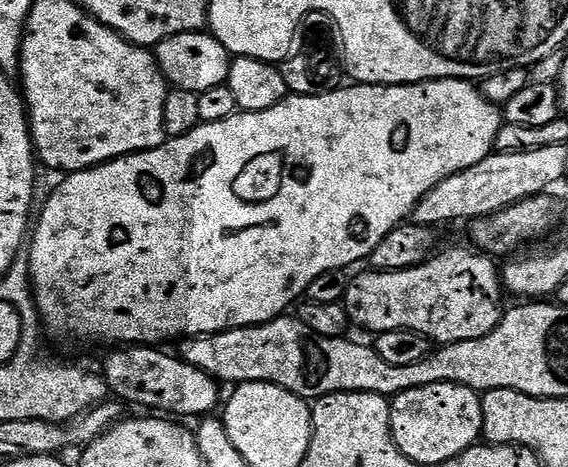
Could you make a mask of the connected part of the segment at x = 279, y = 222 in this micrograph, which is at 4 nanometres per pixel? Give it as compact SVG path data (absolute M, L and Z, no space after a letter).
M424 80L418 84L359 84L353 82L350 85L350 88L342 86L336 88L333 92L319 94L318 96L295 96L290 94L275 106L271 106L271 110L263 110L262 112L243 112L238 110L231 118L223 118L223 122L200 123L195 130L191 130L182 136L166 139L165 143L160 144L157 148L152 148L146 152L132 152L129 156L120 156L117 160L109 160L105 164L97 164L94 168L88 168L82 172L68 173L61 183L58 184L57 189L53 191L51 198L47 198L47 202L40 205L39 212L41 212L41 217L38 220L36 217L35 227L32 229L31 239L27 244L31 295L42 325L48 331L50 328L57 336L69 335L74 336L77 340L94 340L97 344L113 344L109 346L161 346L164 345L164 340L175 339L174 341L176 341L178 338L191 336L210 336L216 332L226 332L232 328L250 328L256 324L266 324L269 320L275 320L278 316L286 315L308 293L311 282L315 282L315 278L319 278L319 274L349 270L352 264L357 264L360 260L361 263L368 261L369 255L375 250L375 246L379 246L379 242L383 242L383 238L387 238L387 234L391 234L391 230L395 230L400 224L406 223L412 217L417 203L432 188L439 186L439 182L443 182L463 170L471 170L471 166L483 162L483 158L487 158L494 153L495 138L499 134L503 123L503 112L498 105L492 104L485 97L476 83L467 80Z

